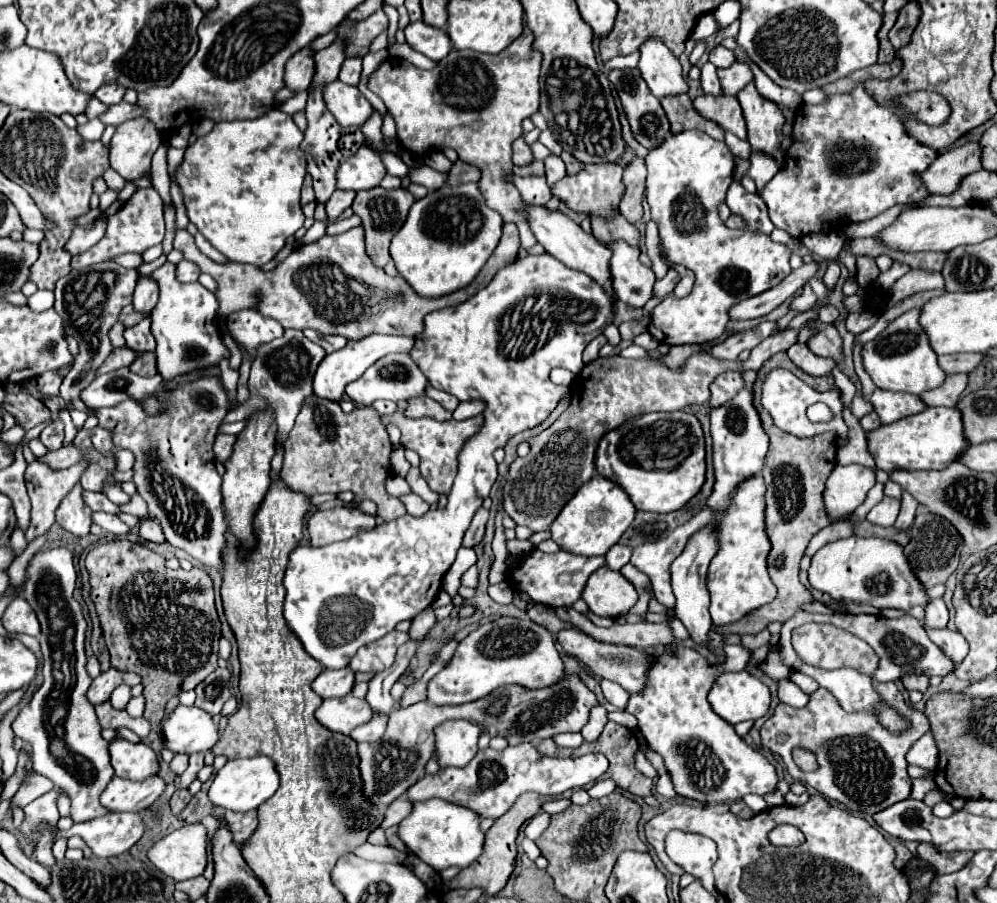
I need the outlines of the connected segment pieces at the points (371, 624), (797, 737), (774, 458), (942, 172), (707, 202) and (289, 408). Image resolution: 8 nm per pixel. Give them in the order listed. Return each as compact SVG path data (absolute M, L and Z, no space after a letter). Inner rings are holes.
M543 253L527 255L525 259L509 263L493 277L493 281L485 289L481 289L469 301L457 307L433 311L425 317L425 329L421 335L415 337L411 359L417 361L419 369L427 375L429 383L435 389L443 389L455 395L459 401L483 399L487 403L487 409L483 411L485 423L481 431L473 435L473 439L467 439L465 447L461 449L457 479L443 509L429 509L421 517L403 515L389 523L377 525L373 531L363 531L349 541L331 543L325 547L301 545L291 553L285 573L285 619L291 631L305 645L305 651L325 669L347 667L349 659L361 645L381 639L383 635L393 631L399 621L413 619L435 601L441 589L441 579L453 565L455 553L461 547L463 535L469 529L475 511L481 507L483 497L489 495L497 479L497 463L493 459L493 451L497 447L503 447L519 431L533 429L549 417L559 399L570 391L569 387L551 383L549 371L553 367L571 367L573 373L581 371L581 367L585 365L581 361L581 353L597 335L595 331L603 333L603 327L613 323L613 305L615 299L603 293L603 287L589 275L569 269L553 255ZM517 305L521 305L521 315L513 315L513 309Z
M873 681L873 687L885 705L893 707L901 717L909 721L907 731L891 733L885 727L871 727L871 725L879 725L879 719L873 711L849 713L841 709L837 699L827 689L817 689L811 695L811 701L801 709L793 709L779 703L775 713L761 727L761 745L781 755L793 779L811 785L827 799L845 805L845 809L865 815L875 815L895 805L897 801L909 797L911 777L907 775L905 753L919 735L929 731L929 721L925 713L919 713L913 705L907 705L895 683ZM793 747L803 747L813 751L817 755L819 769L813 773L801 771L791 759Z
M777 353L773 355L761 369L759 369L759 379L753 385L753 395L755 395L755 407L761 415L763 427L771 439L769 451L765 455L765 467L761 471L765 485L767 485L767 493L765 493L765 533L769 537L771 543L771 551L767 557L767 567L769 567L769 577L777 587L777 597L759 607L757 611L749 613L747 617L743 617L737 623L725 625L725 627L713 627L721 633L759 633L767 627L769 621L785 621L789 619L789 615L795 615L799 611L799 607L807 601L813 601L811 593L801 585L799 581L799 561L811 541L811 537L821 531L823 527L831 525L831 517L825 511L823 505L823 491L825 491L825 481L829 477L829 473L833 471L835 463L837 463L837 445L835 445L835 437L833 435L815 435L809 439L801 439L795 435L789 435L785 431L781 431L779 427L775 427L769 411L759 403L761 401L761 387L763 381L767 377L767 373L771 373L773 369L783 367L793 372L799 379L804 381L815 390L823 392L832 389L835 385L832 376L813 377L802 373L796 365L791 363L791 359L787 357L787 353Z
M973 141L941 153L921 179L929 193L949 195L959 187L965 175L977 169L981 169L981 145Z
M683 131L679 135L669 135L661 147L649 151L647 155L647 201L651 205L651 219L655 219L659 225L661 245L673 263L685 265L695 273L695 285L687 297L665 299L655 307L649 323L649 333L659 343L685 345L717 339L717 335L725 331L727 311L733 303L775 287L791 271L791 249L785 243L775 243L769 235L763 233L727 229L719 219L717 205L725 201L725 193L733 181L733 169L735 161L727 145L711 139L703 131Z
M285 329L285 335L279 337L279 341L273 341L273 343L267 343L265 347L261 347L257 359L253 361L251 365L251 377L249 377L249 399L235 411L229 411L227 417L223 419L223 423L231 423L231 421L243 421L247 419L253 411L257 409L265 409L267 405L275 409L275 423L279 427L277 431L277 451L275 451L275 457L271 461L271 479L275 481L277 479L277 473L283 465L283 443L289 439L289 431L293 429L295 425L295 417L297 417L297 411L301 409L301 403L307 399L307 395L313 393L313 375L315 375L315 369L317 365L321 363L321 359L325 357L325 351L309 341L303 331L299 329Z

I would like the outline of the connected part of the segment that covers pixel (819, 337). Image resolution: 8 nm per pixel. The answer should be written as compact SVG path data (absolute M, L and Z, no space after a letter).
M815 321L811 327L817 327L821 331L815 337L811 337L811 341L807 343L809 349L815 355L829 357L835 363L843 363L843 339L837 333L837 329L833 325L823 325L821 321Z

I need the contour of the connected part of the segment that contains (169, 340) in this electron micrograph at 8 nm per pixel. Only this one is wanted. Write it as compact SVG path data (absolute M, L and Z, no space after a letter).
M165 263L155 269L153 277L159 285L159 303L151 311L151 329L157 341L157 369L159 375L169 381L177 375L219 363L221 357L229 357L227 347L221 341L217 329L217 299L201 283L179 283L175 279L175 265Z

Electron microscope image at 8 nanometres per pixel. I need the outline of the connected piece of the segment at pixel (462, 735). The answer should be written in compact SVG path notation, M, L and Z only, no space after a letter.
M457 719L457 721L445 721L435 727L435 747L439 753L439 765L467 765L473 755L477 753L477 739L479 739L481 727Z

